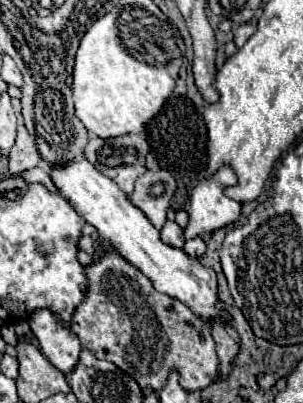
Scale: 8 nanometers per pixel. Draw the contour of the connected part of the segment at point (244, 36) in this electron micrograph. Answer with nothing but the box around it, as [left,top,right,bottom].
[233,24,257,48]

